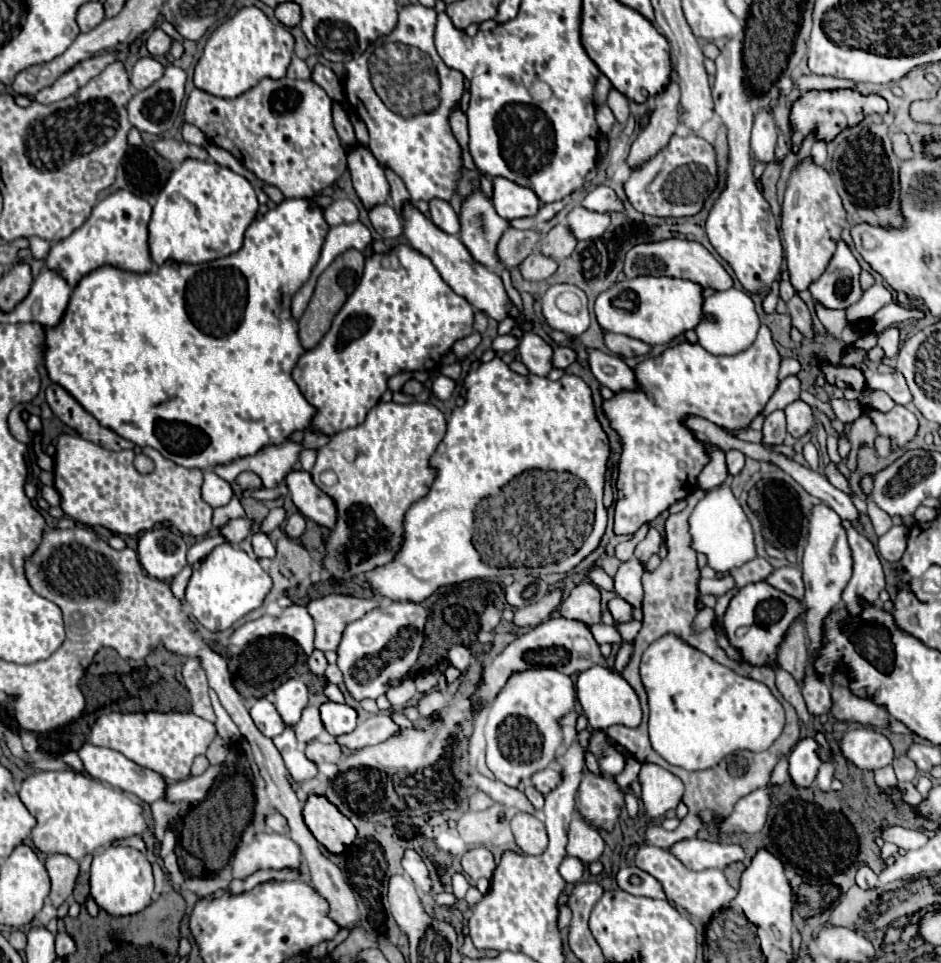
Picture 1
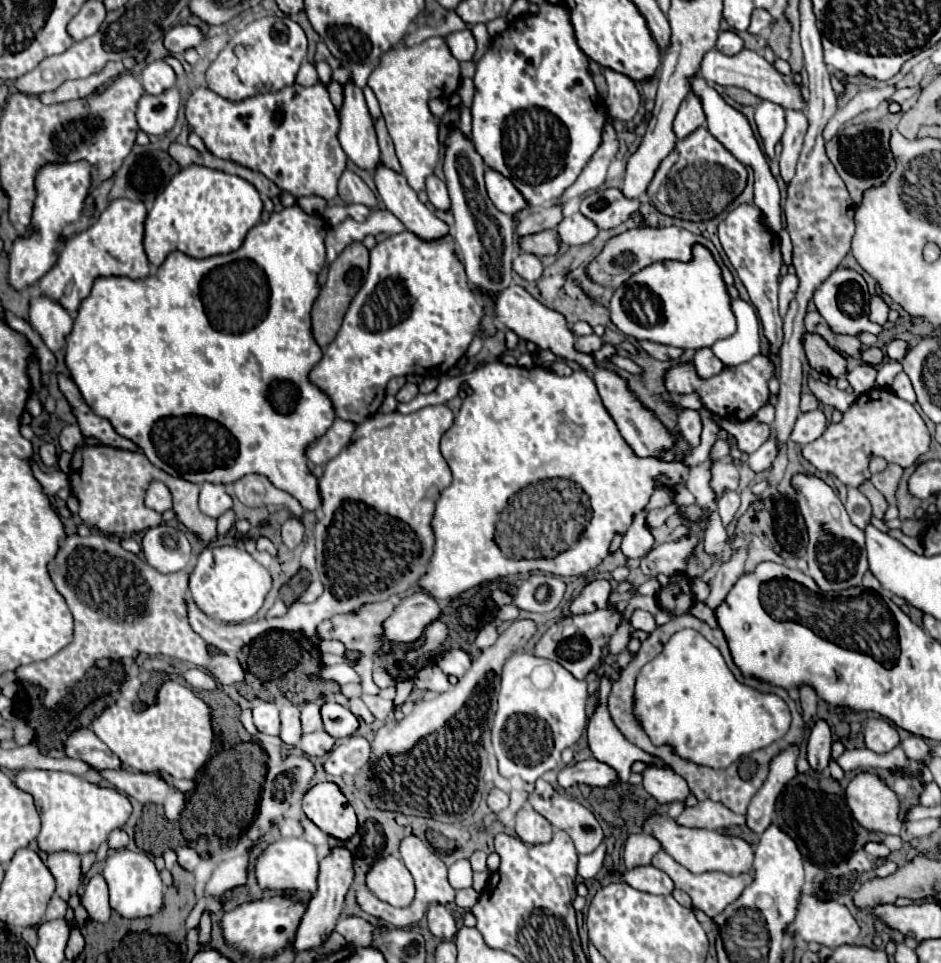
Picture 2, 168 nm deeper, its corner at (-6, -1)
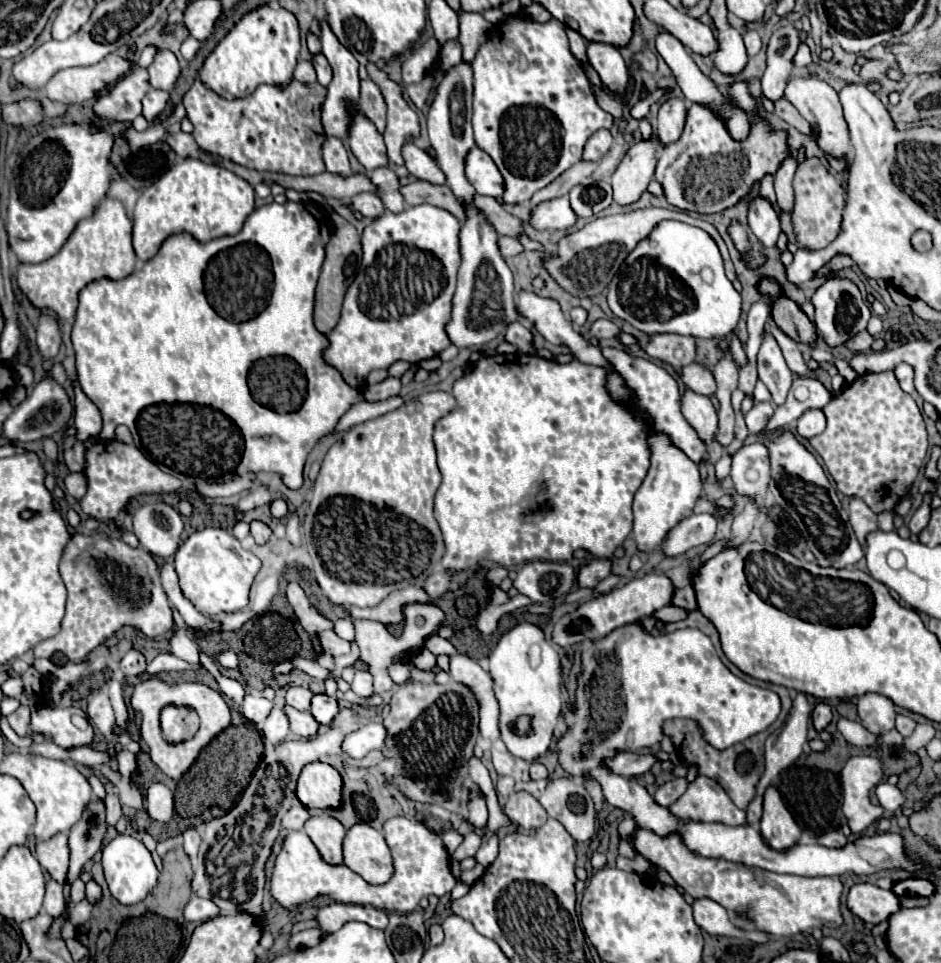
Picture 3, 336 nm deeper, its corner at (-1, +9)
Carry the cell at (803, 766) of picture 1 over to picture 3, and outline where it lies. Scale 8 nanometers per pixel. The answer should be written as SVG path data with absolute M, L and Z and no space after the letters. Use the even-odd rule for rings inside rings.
M821 701L821 703L813 709L813 725L815 725L817 731L823 731L829 723L831 723L831 707Z

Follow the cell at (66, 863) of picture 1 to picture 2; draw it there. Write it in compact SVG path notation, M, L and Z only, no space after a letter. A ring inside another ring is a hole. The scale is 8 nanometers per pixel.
M60 851L48 855L48 869L56 879L56 893L68 901L72 895L76 895L80 881L82 881L82 867L80 857L76 853Z

